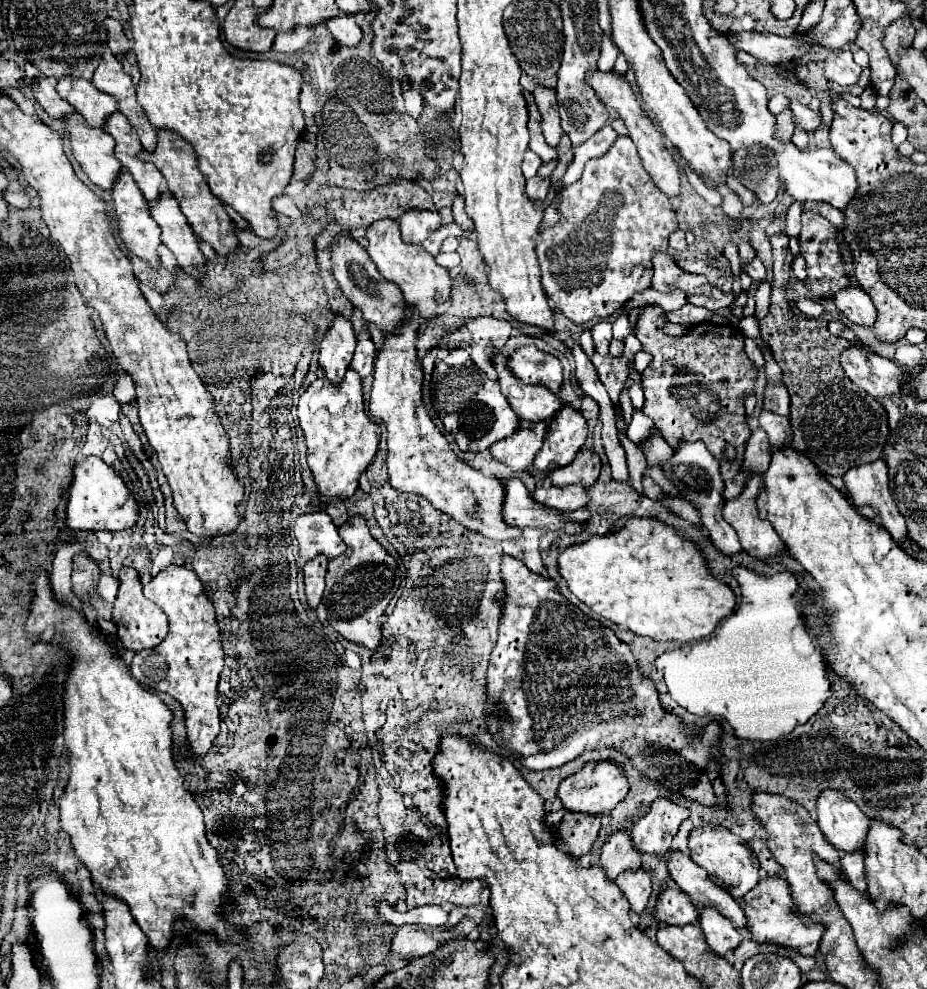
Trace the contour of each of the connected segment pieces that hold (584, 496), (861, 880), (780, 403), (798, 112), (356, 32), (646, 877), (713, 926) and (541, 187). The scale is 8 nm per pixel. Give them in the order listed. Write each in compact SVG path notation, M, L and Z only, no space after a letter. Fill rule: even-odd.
M552 484L540 486L532 492L532 498L548 508L556 508L562 512L572 512L578 508L584 508L588 502L588 492L582 486L566 486L556 488Z
M842 854L842 866L850 884L860 894L868 896L868 886L866 886L866 876L864 876L864 858L858 854Z
M766 386L762 406L780 416L790 416L790 396L786 386Z
M790 102L790 110L792 110L792 122L806 130L806 132L814 132L820 124L820 114L810 110L808 106L802 106L800 102Z
M342 14L338 18L332 18L330 22L326 22L328 30L332 32L334 40L340 44L340 46L346 46L346 48L354 48L360 44L362 40L362 30L360 26L356 24L354 16L348 16L348 14Z
M644 868L628 870L626 874L620 874L614 882L620 886L620 890L624 892L624 896L628 898L630 910L636 912L636 914L640 914L646 908L648 898L652 894L650 874Z
M700 908L700 926L706 936L708 946L718 954L726 956L728 950L736 948L742 942L742 934L732 926L728 918L710 908Z
M534 176L534 178L530 178L530 180L526 182L526 192L528 192L530 198L536 200L536 202L540 202L540 200L546 198L548 188L550 188L550 176L546 176L546 178Z

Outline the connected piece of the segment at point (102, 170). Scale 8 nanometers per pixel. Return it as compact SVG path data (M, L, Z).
M80 114L68 116L64 124L70 132L74 158L80 162L92 184L102 190L112 190L118 174L122 172L122 164L114 156L114 138L102 128L88 126Z

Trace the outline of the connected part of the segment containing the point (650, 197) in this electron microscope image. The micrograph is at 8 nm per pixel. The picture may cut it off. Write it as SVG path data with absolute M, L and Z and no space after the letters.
M618 138L604 156L590 158L586 162L582 178L562 188L558 212L560 222L556 226L540 228L536 254L542 266L542 286L552 306L574 324L584 324L594 318L608 318L620 312L636 292L650 288L652 256L658 250L668 250L668 236L678 230L678 218L670 200L646 174L630 138Z

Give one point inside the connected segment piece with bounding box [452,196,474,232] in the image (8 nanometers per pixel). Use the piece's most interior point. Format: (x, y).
(461, 218)

